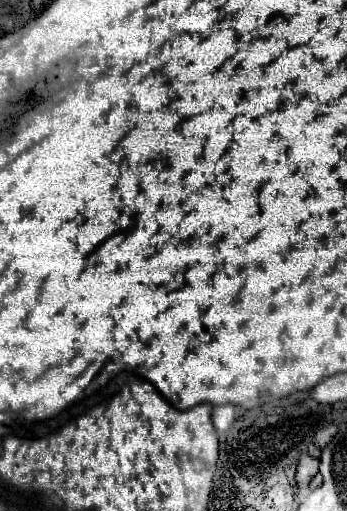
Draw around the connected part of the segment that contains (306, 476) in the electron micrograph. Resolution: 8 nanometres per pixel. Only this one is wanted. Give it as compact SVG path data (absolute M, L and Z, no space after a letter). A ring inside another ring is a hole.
M301 453L299 465L297 465L297 485L307 487L309 481L319 473L319 459L311 457L309 453Z

